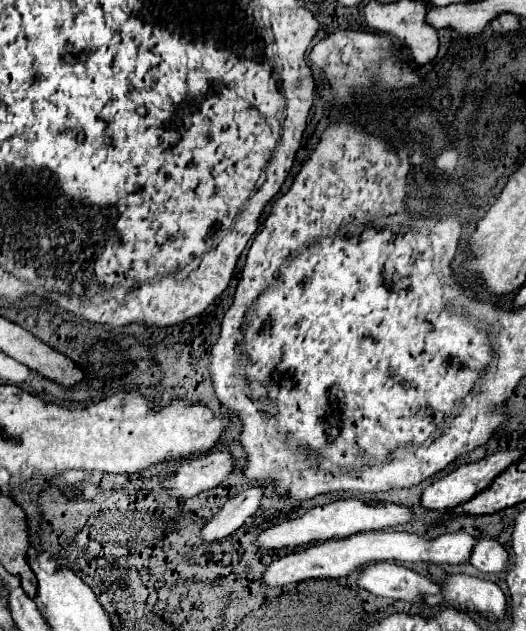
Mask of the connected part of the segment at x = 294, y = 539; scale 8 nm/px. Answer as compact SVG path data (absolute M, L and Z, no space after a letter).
M348 499L348 501L334 501L322 507L310 509L306 515L300 519L284 521L272 529L266 529L258 537L258 545L264 549L280 549L280 547L296 547L296 545L306 545L306 543L320 543L320 541L330 541L330 539L340 539L340 537L350 537L362 531L376 531L376 529L386 529L394 525L404 525L414 519L414 511L406 505L396 505L396 503L384 503L384 501L360 501L360 499Z

